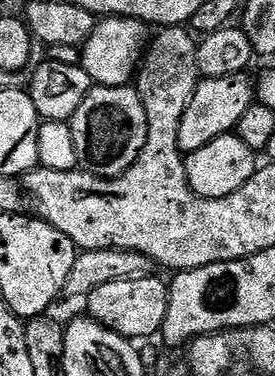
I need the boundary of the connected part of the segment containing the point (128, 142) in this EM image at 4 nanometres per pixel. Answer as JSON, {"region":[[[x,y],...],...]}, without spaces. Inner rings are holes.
{"region":[[[98,85],[90,89],[79,111],[75,111],[71,135],[75,135],[75,155],[78,166],[84,172],[93,177],[123,175],[137,162],[149,138],[147,111],[143,111],[143,103],[136,88],[129,85]]]}

